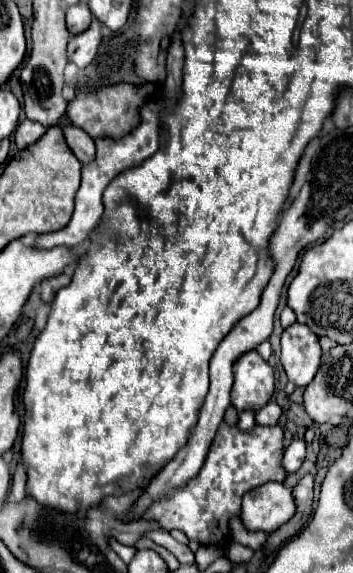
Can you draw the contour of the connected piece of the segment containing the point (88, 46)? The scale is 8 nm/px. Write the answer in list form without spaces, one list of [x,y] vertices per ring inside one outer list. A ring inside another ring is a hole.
[[[93,20],[91,26],[85,32],[81,32],[79,36],[71,36],[69,48],[67,48],[67,56],[79,68],[85,68],[95,58],[97,48],[101,44],[101,28],[103,26],[99,24],[99,20]]]

